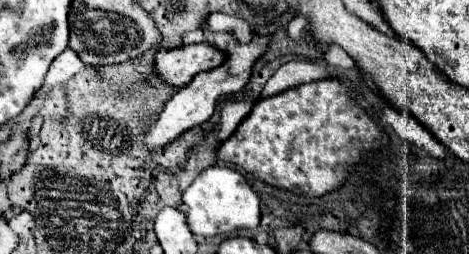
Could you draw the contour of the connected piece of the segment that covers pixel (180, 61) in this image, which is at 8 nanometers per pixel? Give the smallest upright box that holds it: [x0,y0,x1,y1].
[155,42,225,86]

